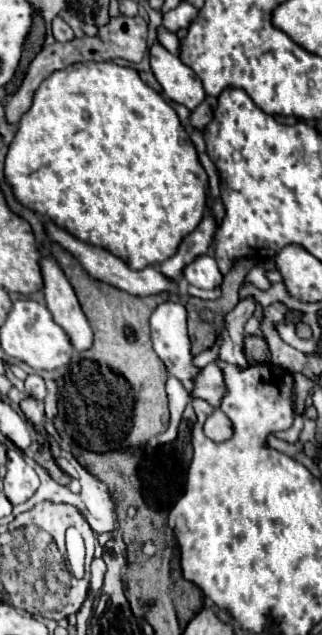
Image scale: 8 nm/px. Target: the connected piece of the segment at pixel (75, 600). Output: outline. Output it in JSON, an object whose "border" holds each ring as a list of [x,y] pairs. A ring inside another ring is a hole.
{"border":[[[86,568],[86,576],[82,580],[78,578],[70,578],[70,590],[68,590],[68,604],[62,608],[62,614],[64,616],[70,616],[70,614],[76,614],[82,606],[82,602],[86,600],[86,594],[88,594],[88,582],[90,582],[90,574],[88,574],[88,568]]]}

